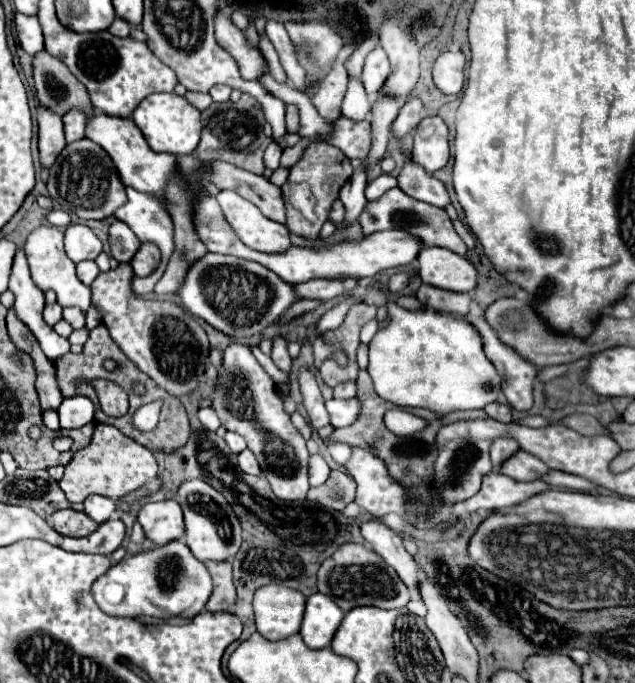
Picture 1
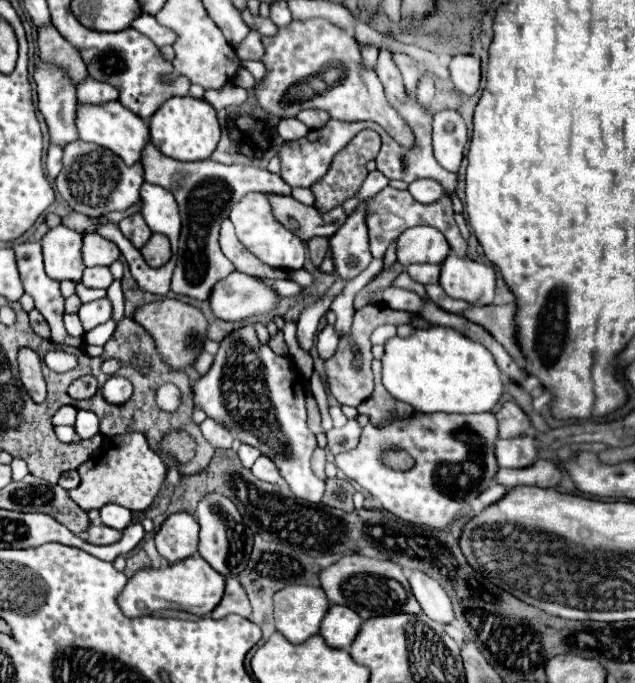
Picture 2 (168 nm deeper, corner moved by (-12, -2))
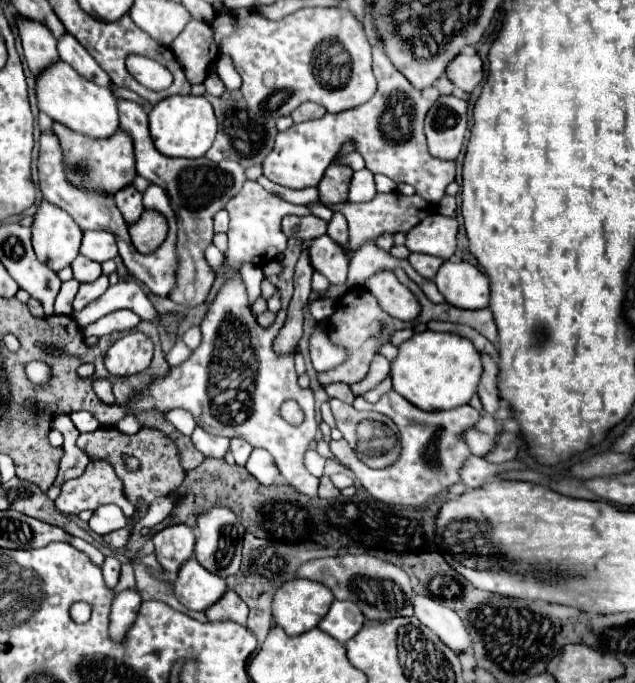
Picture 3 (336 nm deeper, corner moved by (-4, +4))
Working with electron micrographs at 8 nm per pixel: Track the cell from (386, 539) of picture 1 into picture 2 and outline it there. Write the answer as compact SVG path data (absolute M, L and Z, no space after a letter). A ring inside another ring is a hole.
M410 570L408 582L412 586L412 592L414 592L418 604L422 606L422 610L428 618L436 620L438 624L446 624L446 622L454 620L454 612L452 612L448 594L444 592L444 588L440 588L440 584L436 580L432 580L428 574L424 574L420 570Z

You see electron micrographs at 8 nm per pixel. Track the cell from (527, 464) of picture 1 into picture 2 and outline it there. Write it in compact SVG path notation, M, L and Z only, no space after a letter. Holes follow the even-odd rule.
M522 436L516 440L496 442L496 460L502 468L528 468L538 460L536 440L532 436Z

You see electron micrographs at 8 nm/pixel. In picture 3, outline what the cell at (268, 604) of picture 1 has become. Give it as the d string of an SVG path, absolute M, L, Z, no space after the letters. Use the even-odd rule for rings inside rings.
M290 580L274 596L274 620L288 636L300 636L318 626L334 602L332 592L312 580Z

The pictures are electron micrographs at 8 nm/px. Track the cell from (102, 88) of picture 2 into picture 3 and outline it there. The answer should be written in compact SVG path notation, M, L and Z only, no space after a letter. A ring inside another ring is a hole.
M62 34L62 38L58 40L58 54L64 62L68 62L72 68L76 68L76 72L92 82L96 82L98 86L112 86L108 74L96 64L96 60L86 52L86 48L72 36L72 34Z

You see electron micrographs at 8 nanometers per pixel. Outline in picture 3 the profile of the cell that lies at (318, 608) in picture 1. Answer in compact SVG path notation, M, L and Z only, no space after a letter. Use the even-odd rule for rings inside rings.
M336 600L330 606L330 612L318 624L318 628L324 630L326 634L330 634L332 638L336 638L338 642L346 644L350 638L354 638L362 630L364 622L366 622L366 618L354 602Z

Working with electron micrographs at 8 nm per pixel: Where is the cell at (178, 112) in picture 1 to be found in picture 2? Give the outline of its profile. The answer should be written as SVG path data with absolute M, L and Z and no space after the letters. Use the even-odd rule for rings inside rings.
M192 96L168 98L160 110L150 118L150 140L164 154L174 160L204 160L210 158L218 140L220 126L216 120L216 110L206 102Z

